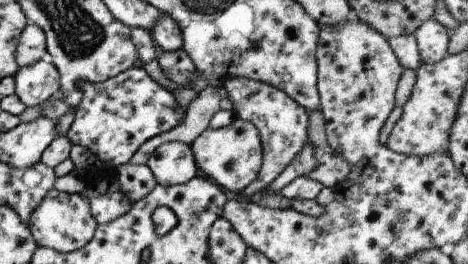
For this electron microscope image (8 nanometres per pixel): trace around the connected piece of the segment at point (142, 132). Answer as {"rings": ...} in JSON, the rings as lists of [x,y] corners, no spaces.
{"rings":[[[136,66],[103,83],[80,82],[78,84],[83,90],[83,97],[75,110],[75,117],[66,135],[74,145],[81,144],[93,152],[102,164],[116,167],[128,163],[144,142],[172,130],[185,117],[185,110],[175,101],[172,92],[158,84],[145,69],[139,69]]]}

